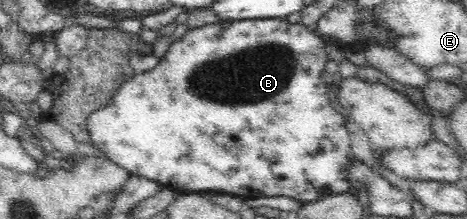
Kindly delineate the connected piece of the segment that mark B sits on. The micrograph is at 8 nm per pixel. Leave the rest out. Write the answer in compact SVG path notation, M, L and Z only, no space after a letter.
M286 19L219 21L188 30L182 38L169 46L155 68L135 74L130 80L123 82L109 105L90 114L86 124L91 143L103 152L104 157L130 171L132 175L155 180L162 187L182 192L207 195L224 192L244 200L259 196L288 196L302 203L309 203L332 193L340 194L353 190L352 184L342 176L351 157L350 133L344 126L343 116L330 105L330 98L326 93L328 88L325 66L330 60L326 47L327 44L316 31L310 30L302 23L290 24Z

